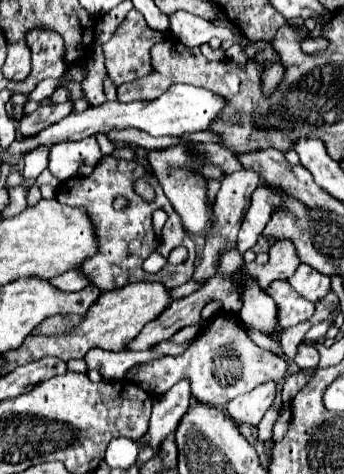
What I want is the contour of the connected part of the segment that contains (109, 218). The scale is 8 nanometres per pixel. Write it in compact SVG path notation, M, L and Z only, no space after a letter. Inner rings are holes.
M103 156L101 162L95 166L95 170L89 176L73 176L71 180L61 182L55 192L57 192L57 200L61 200L65 204L81 206L81 208L85 208L85 212L91 212L91 224L95 224L95 236L99 240L99 252L95 256L87 258L79 266L79 270L99 290L117 290L117 288L123 288L123 286L133 284L133 282L161 282L167 290L173 290L181 284L185 284L191 278L191 274L195 270L195 242L193 242L191 234L181 226L177 212L171 208L171 202L167 200L167 196L163 196L163 188L159 188L155 174L147 166L137 164L137 162L119 160L115 156ZM137 178L147 178L155 186L155 192L157 192L155 202L145 202L139 194L135 194L133 180L137 180ZM119 194L127 196L129 202L131 202L121 212L117 212L113 208L113 200ZM159 208L167 212L167 222L165 222L163 232L161 232L163 244L157 246L157 250L161 252L163 258L167 258L173 248L185 246L187 252L189 252L189 258L179 266L165 264L163 270L159 270L157 274L147 274L147 272L143 272L141 264L155 250L155 232L153 232L151 216ZM169 272L175 272L175 274L169 274Z

